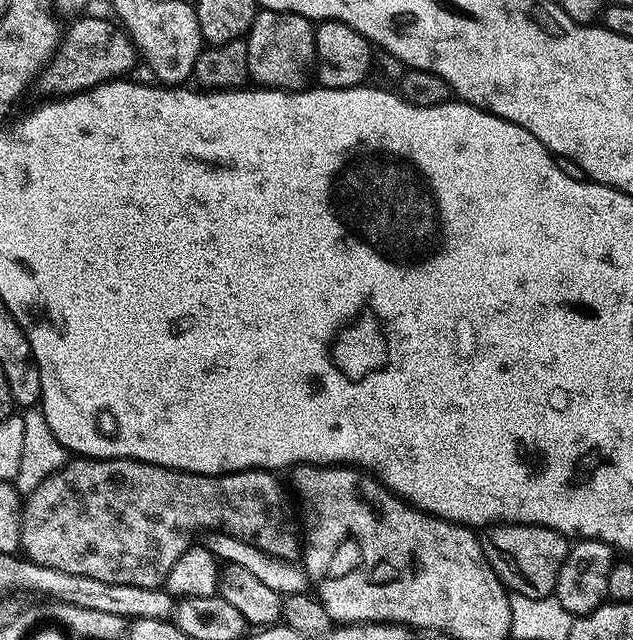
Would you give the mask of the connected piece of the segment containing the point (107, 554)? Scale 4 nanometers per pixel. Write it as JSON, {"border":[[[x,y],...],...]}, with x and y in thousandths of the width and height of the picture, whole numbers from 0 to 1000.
{"border":[[[126,714],[125,717],[114,717],[96,728],[88,739],[82,739],[57,766],[51,770],[43,772],[41,781],[35,789],[35,806],[32,811],[32,858],[35,859],[36,869],[43,875],[52,877],[57,883],[65,883],[66,886],[85,886],[92,892],[104,892],[111,898],[136,898],[142,905],[161,905],[161,911],[193,911],[194,914],[210,914],[212,917],[237,917],[239,920],[254,919],[262,905],[262,898],[269,892],[269,886],[275,886],[275,873],[281,873],[281,867],[288,867],[288,861],[294,861],[299,855],[300,847],[305,844],[303,827],[314,828],[318,823],[314,820],[322,820],[335,808],[335,789],[348,789],[348,820],[346,825],[355,833],[365,833],[371,839],[378,839],[384,845],[397,847],[398,852],[411,858],[417,864],[423,864],[430,870],[436,870],[442,877],[452,878],[472,878],[477,870],[477,833],[471,825],[471,808],[461,803],[461,789],[455,784],[455,777],[449,772],[449,764],[442,759],[442,752],[434,738],[419,736],[415,733],[387,733],[384,736],[374,736],[371,739],[349,739],[346,742],[330,742],[325,739],[286,739],[283,733],[264,733],[254,727],[239,727],[229,720],[210,720],[207,714],[153,714],[150,717],[144,714]]]}

